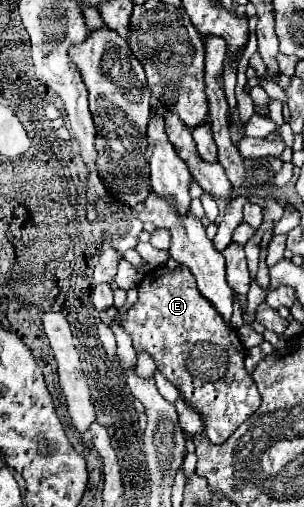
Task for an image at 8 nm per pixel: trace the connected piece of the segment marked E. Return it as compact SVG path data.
M158 267L146 273L138 285L138 303L128 309L122 327L130 333L134 349L150 353L166 379L182 391L188 407L204 417L212 443L224 443L260 407L256 383L244 369L246 351L238 333L228 329L210 301L200 295L188 267Z

